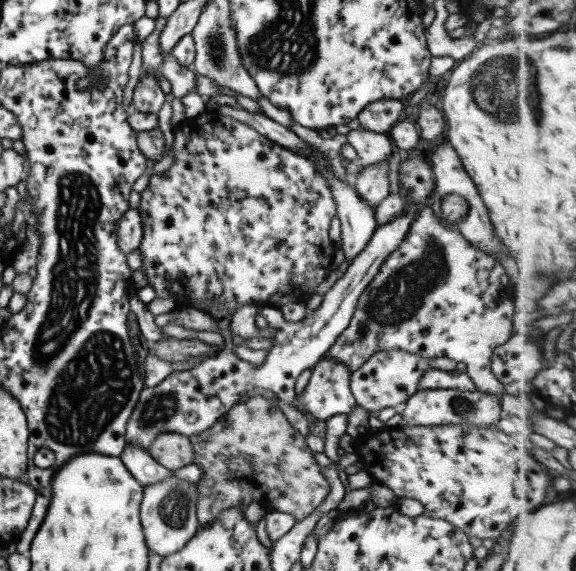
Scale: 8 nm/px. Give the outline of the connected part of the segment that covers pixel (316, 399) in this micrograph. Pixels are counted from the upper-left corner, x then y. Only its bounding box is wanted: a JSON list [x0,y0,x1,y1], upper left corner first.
[296,358,357,421]

